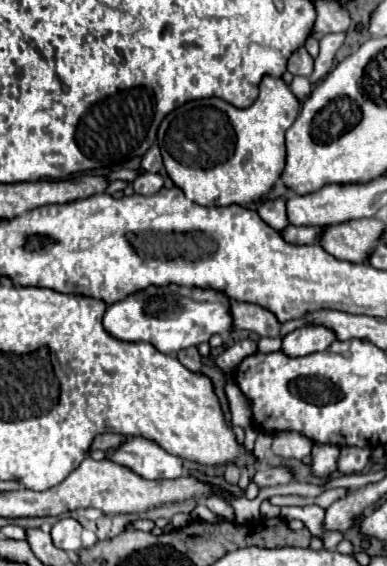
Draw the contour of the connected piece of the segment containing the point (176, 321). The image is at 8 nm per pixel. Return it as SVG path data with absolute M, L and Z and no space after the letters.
M172 284L148 286L110 304L104 312L104 328L118 340L150 342L156 350L174 354L188 346L208 342L214 334L230 332L232 318L228 318L228 302L232 300L224 298L224 294L216 294L216 290L196 290Z

